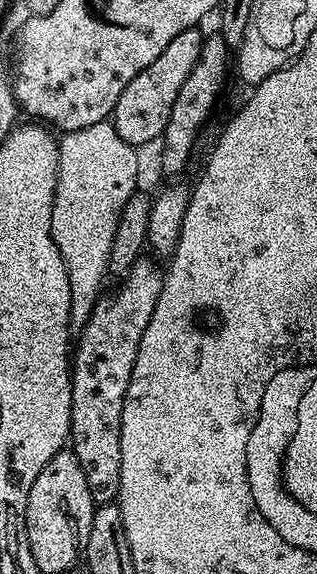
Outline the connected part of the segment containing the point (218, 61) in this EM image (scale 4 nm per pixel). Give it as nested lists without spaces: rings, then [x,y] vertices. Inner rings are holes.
[[[207,34],[202,40],[200,57],[188,73],[188,81],[180,88],[176,96],[176,105],[172,105],[172,117],[168,117],[166,130],[160,136],[162,143],[162,167],[170,175],[178,175],[190,163],[194,155],[194,146],[198,143],[198,134],[202,126],[210,119],[222,90],[226,87],[226,78],[232,75],[232,51],[226,47],[221,34]]]

